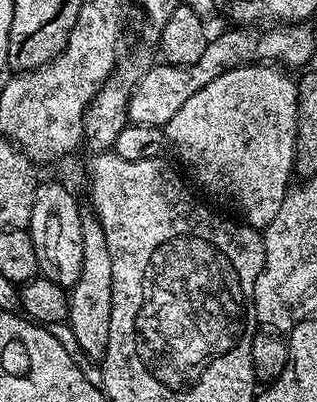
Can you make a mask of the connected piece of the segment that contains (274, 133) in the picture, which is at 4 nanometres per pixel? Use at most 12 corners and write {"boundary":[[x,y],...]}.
{"boundary":[[246,64],[163,129],[244,225],[295,174],[297,83]]}

